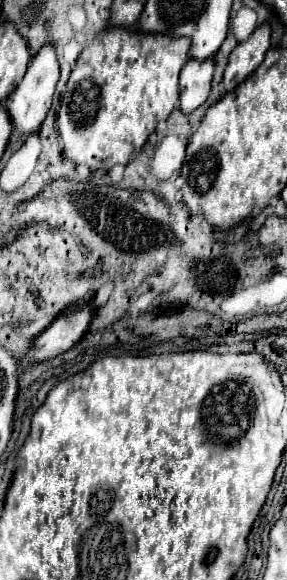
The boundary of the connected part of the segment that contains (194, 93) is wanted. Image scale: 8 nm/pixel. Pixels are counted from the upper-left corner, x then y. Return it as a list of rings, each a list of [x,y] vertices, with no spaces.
[[[189,59],[185,63],[181,77],[179,77],[179,83],[181,83],[179,109],[183,113],[193,113],[199,105],[205,103],[211,91],[213,71],[215,71],[213,59],[205,59],[205,61]]]

